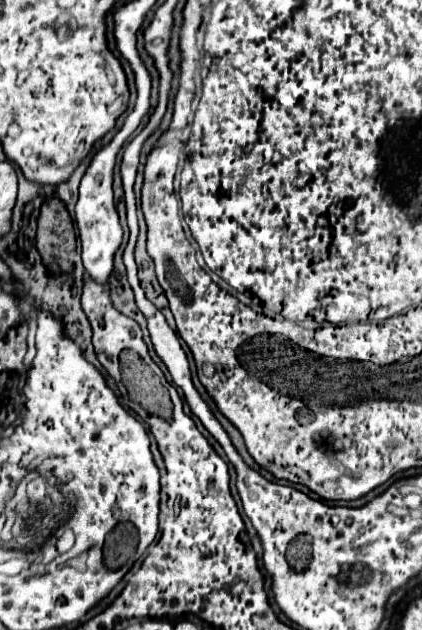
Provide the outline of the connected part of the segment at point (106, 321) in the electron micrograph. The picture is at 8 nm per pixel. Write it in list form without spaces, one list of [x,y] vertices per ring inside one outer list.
[[[84,276],[84,294],[82,294],[82,310],[84,314],[88,316],[88,322],[92,326],[92,344],[94,344],[94,350],[96,350],[96,356],[100,360],[100,364],[106,368],[108,372],[108,356],[120,356],[124,350],[134,350],[146,364],[154,364],[150,354],[148,354],[148,348],[142,340],[142,332],[138,328],[138,324],[132,320],[132,318],[126,318],[122,316],[114,306],[112,306],[112,300],[110,300],[110,294],[106,288],[102,288],[100,284],[94,284],[90,280],[90,276]]]

